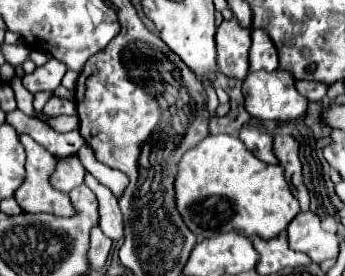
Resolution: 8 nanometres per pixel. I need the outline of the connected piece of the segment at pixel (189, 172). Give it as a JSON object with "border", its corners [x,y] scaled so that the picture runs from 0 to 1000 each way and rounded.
{"border":[[[603,489],[586,518],[539,547],[516,583],[504,699],[533,808],[562,851],[586,859],[678,837],[713,859],[748,851],[788,866],[817,844],[870,764],[823,649],[823,612],[812,598],[759,591],[672,489]]]}

